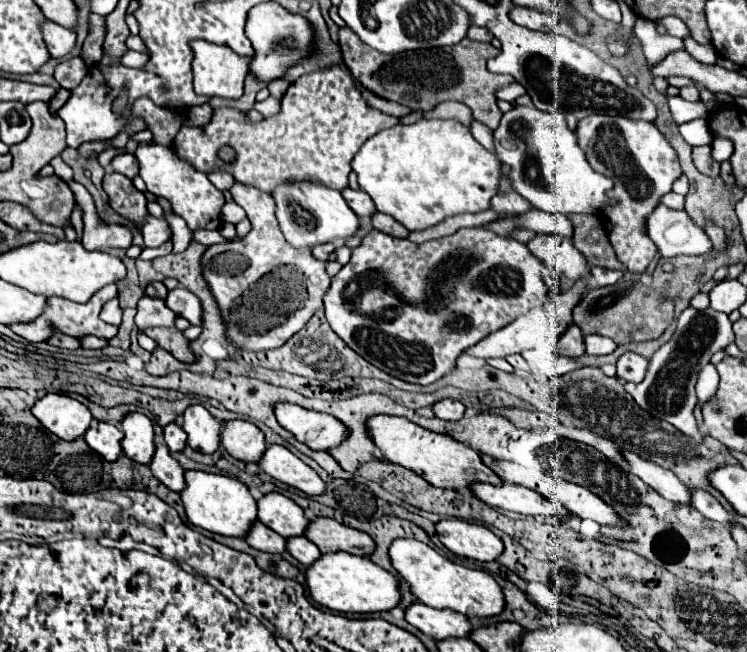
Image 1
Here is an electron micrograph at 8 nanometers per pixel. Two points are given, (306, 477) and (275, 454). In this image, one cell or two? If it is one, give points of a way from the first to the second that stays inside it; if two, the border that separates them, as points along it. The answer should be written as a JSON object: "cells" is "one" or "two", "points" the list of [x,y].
{"cells":"one","points":[[306,475]]}

